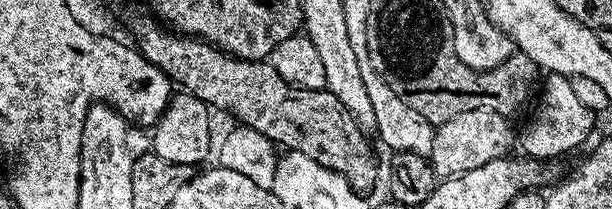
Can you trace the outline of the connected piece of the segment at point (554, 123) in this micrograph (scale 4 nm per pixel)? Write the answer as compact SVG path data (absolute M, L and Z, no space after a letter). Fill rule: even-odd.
M548 74L541 85L541 90L537 99L535 117L527 133L519 137L519 147L528 158L538 161L545 159L557 159L560 155L565 155L568 151L573 151L576 147L581 147L585 143L585 138L593 131L594 112L587 109L587 105L582 105L575 98L575 93L571 89L571 79L563 75Z

